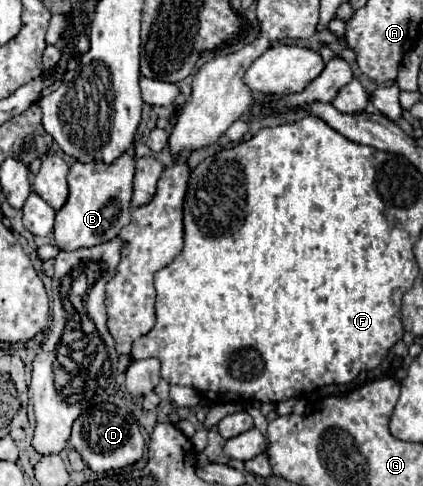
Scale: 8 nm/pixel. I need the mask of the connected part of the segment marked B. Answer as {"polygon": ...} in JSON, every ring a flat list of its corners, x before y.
{"polygon":[[123,153,113,165,103,163,73,163,69,169,69,199,57,211,55,217,55,245,61,251,77,251,105,243,119,235,119,231,131,221,131,197,133,197,133,153]]}

